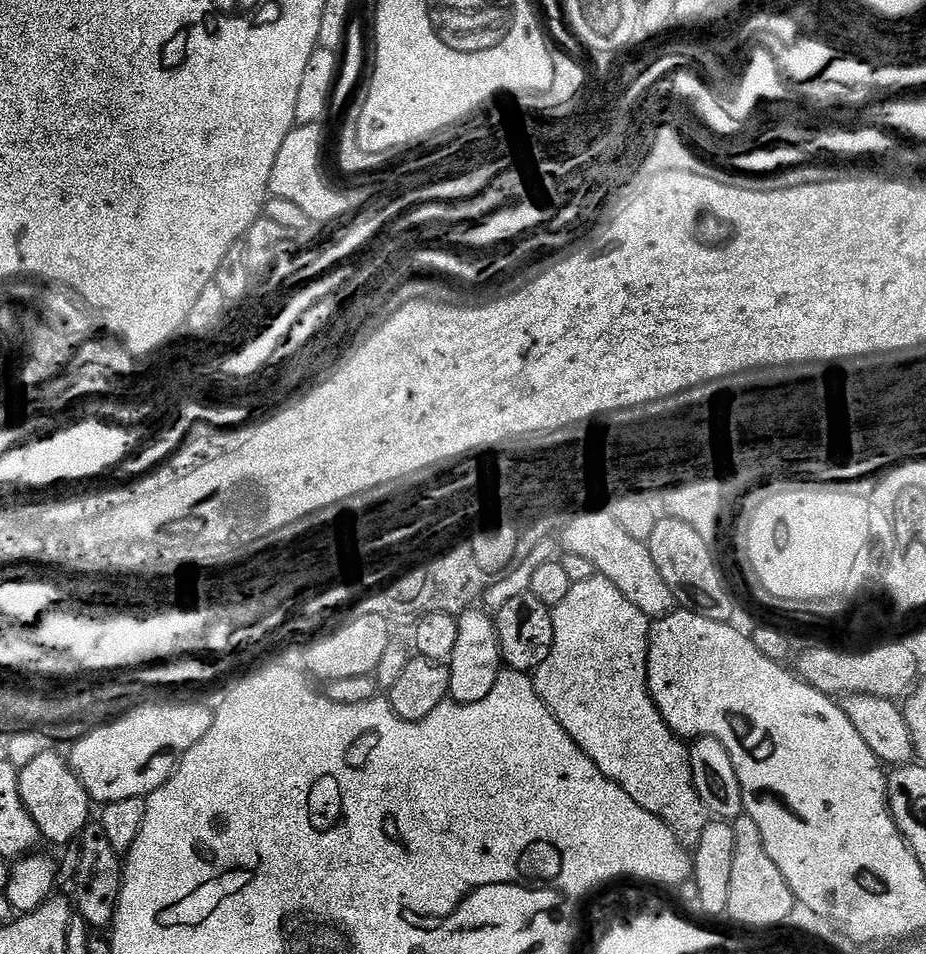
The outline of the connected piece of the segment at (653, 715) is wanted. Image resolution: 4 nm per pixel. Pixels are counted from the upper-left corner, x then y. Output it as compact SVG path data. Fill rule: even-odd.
M604 576L590 577L586 582L573 584L570 594L552 609L554 622L554 646L534 673L536 692L542 702L554 714L554 718L566 730L568 737L588 755L642 810L650 810L670 830L679 833L681 840L694 846L706 830L710 819L708 808L698 798L698 790L692 785L689 745L670 730L662 718L658 706L652 701L648 689L648 630L650 617L634 602L630 602Z

